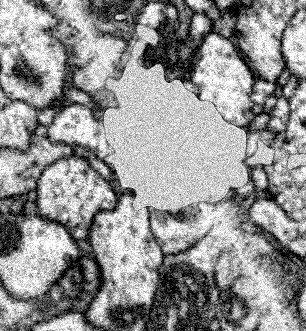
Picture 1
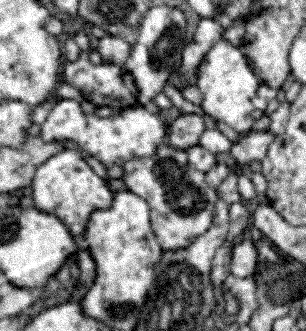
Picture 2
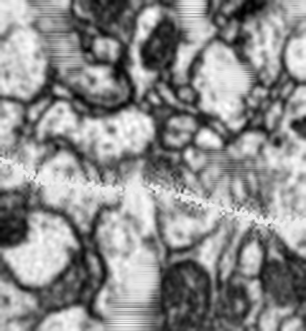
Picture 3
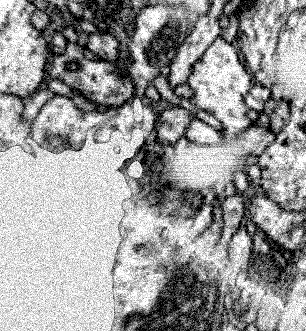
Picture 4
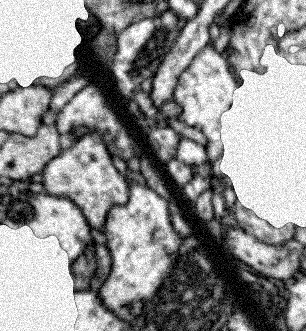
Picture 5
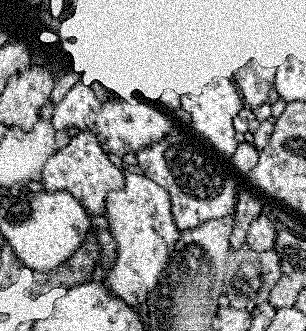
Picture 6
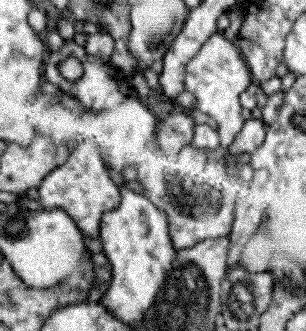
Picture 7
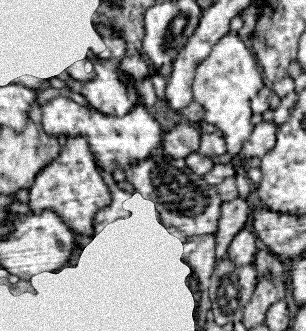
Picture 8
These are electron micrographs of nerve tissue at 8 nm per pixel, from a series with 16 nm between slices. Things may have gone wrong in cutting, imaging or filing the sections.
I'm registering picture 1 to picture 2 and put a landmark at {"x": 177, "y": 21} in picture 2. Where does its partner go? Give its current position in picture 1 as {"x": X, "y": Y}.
{"x": 171, "y": 15}

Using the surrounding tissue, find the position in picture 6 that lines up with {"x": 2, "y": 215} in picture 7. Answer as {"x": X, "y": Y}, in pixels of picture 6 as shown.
{"x": 4, "y": 197}

